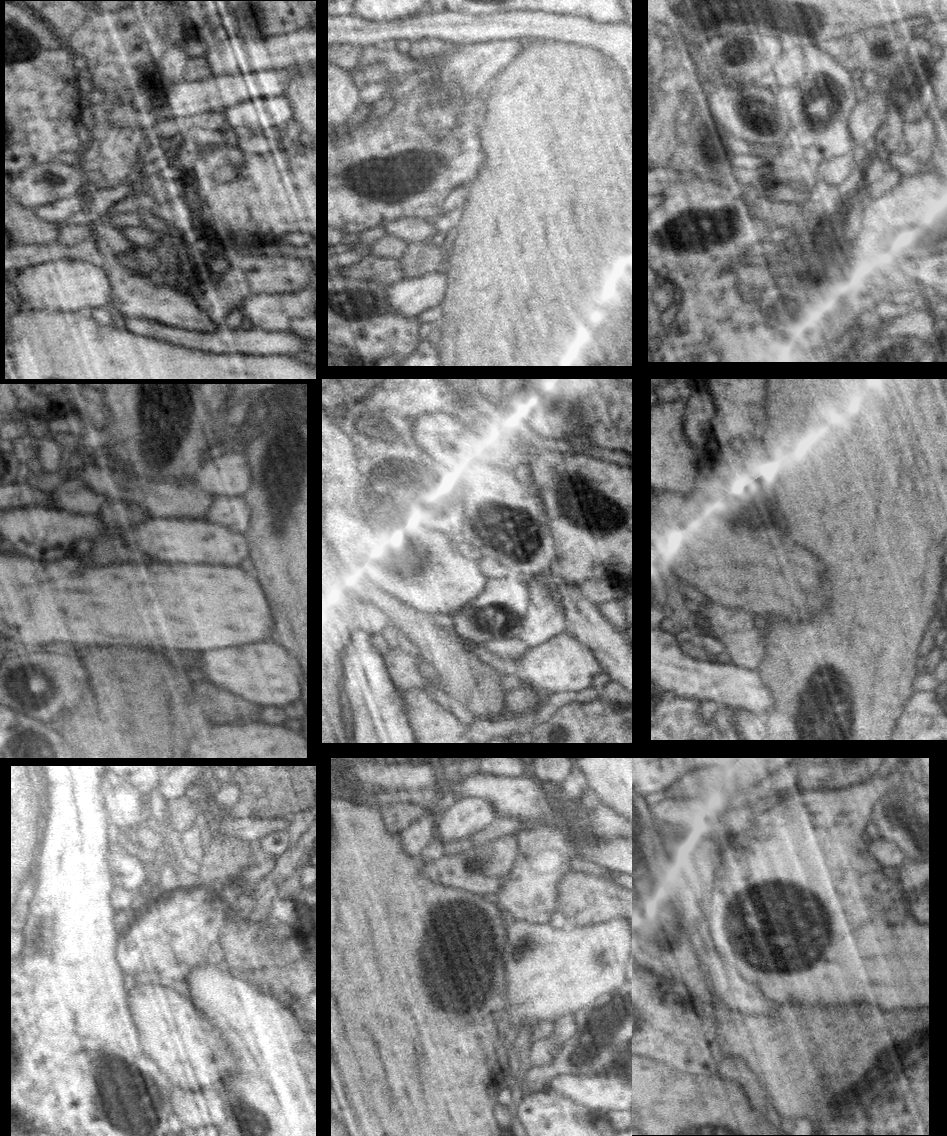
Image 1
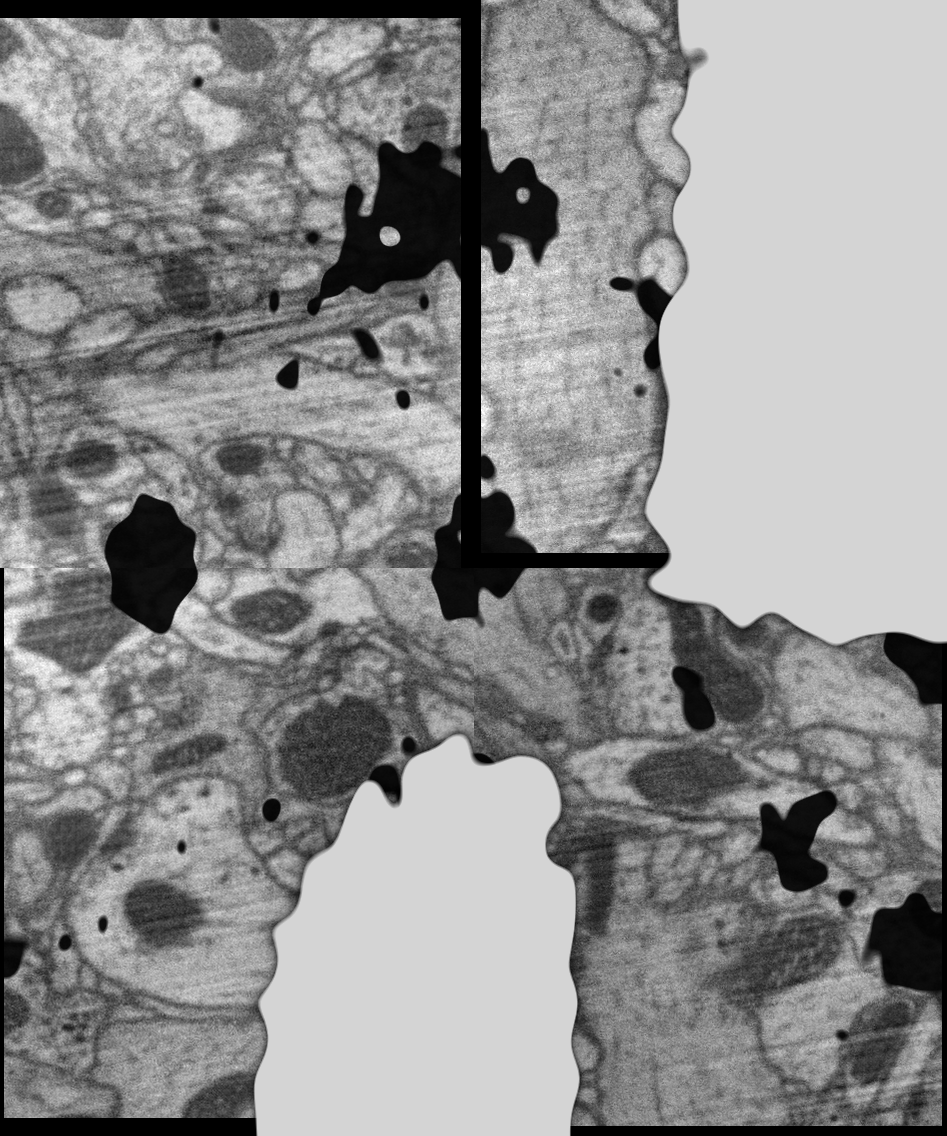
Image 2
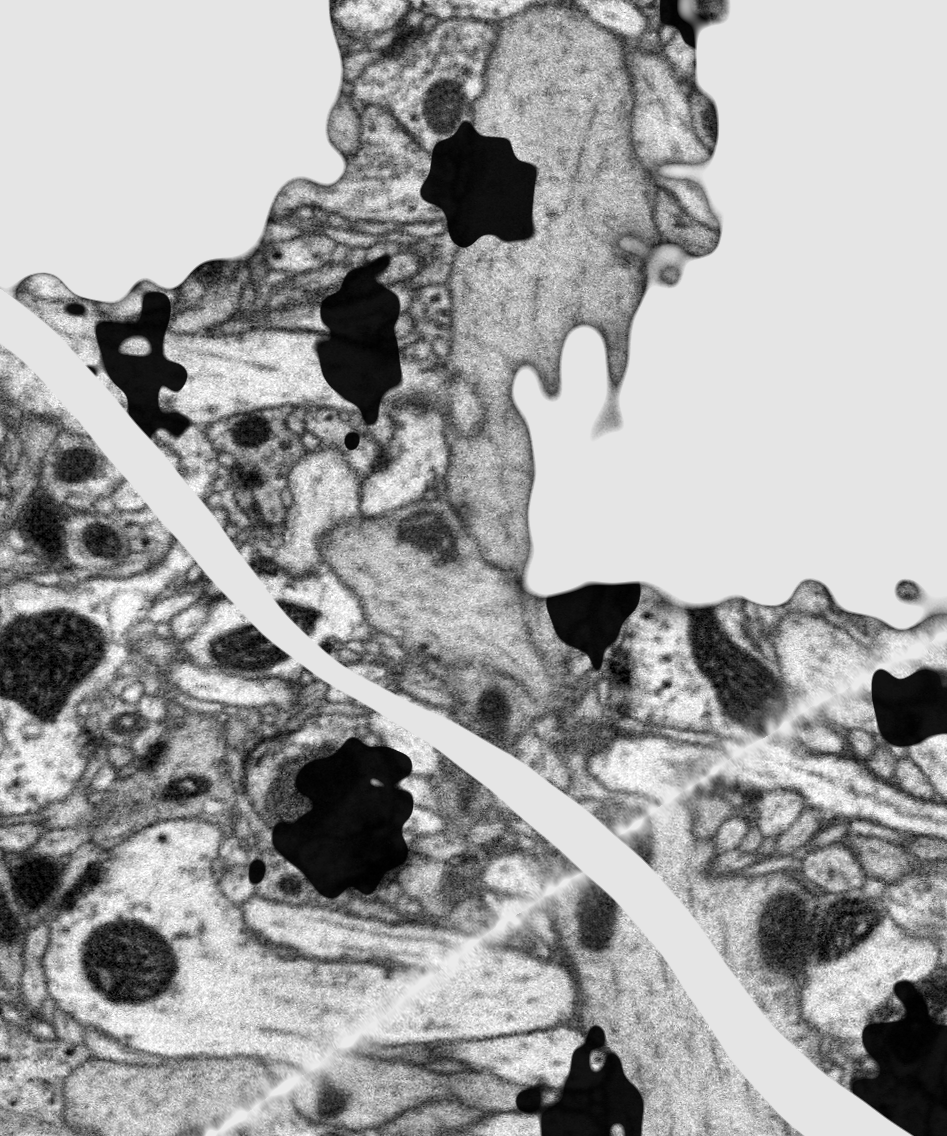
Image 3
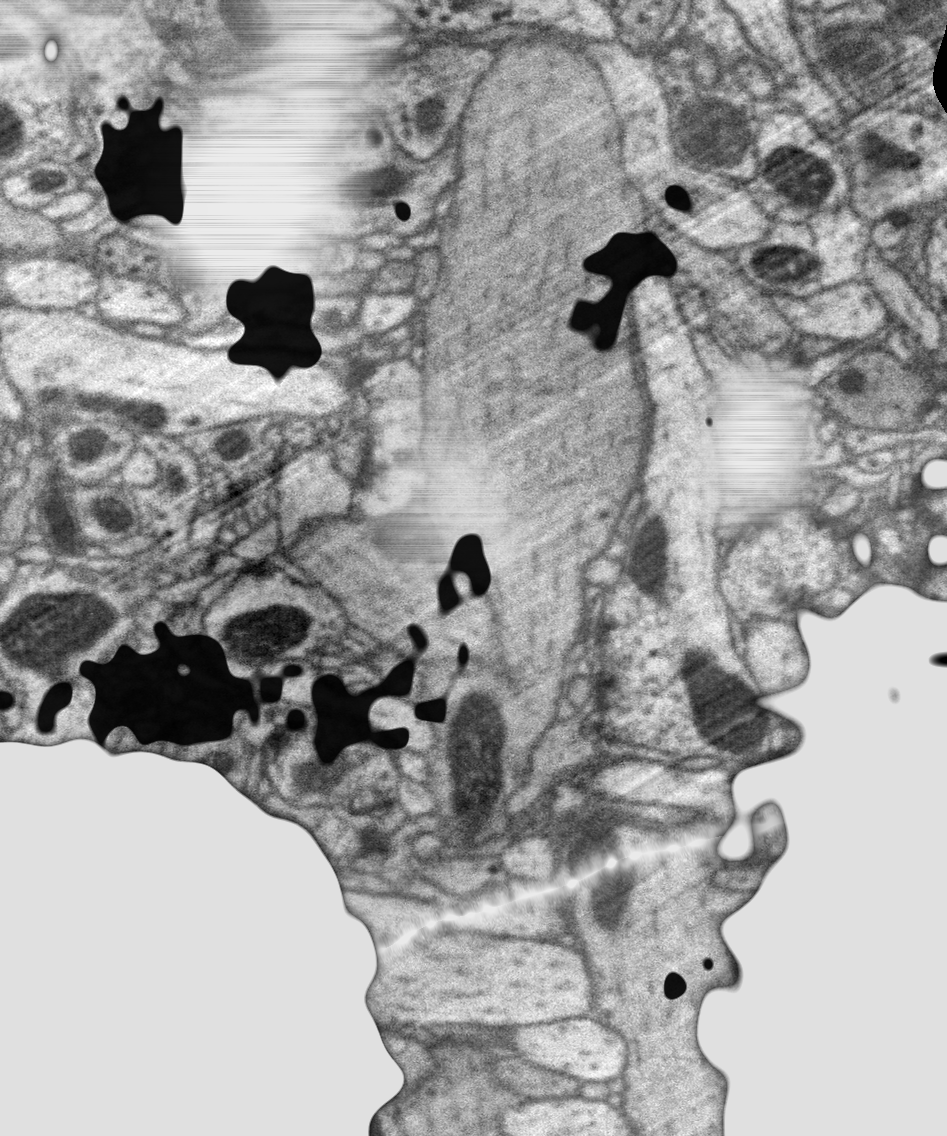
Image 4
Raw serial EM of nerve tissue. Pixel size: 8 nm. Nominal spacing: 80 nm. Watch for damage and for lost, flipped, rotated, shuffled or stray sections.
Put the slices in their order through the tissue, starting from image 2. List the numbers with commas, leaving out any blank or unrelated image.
2, 3, 4, 1

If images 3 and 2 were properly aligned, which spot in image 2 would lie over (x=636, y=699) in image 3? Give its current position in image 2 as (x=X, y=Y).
(x=621, y=704)

